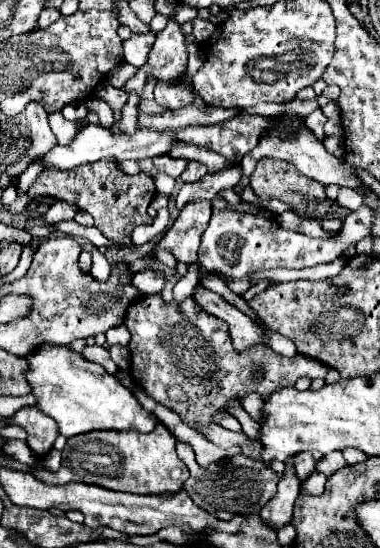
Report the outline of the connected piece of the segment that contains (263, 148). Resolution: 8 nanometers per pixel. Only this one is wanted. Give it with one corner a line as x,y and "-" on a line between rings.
305,124
305,132
301,132
301,136
293,134
293,140
277,140
277,136
265,136
265,140
261,140
261,144
257,144
251,152
247,152
247,154
243,156
243,160
241,160
243,178
241,178
241,182
233,188
237,194
241,194
241,188
249,184
249,176
251,176
251,172
255,170
255,166
257,166
257,162
259,162
261,158
285,160
285,162
293,164
295,168
299,168
305,176
309,176
309,178
313,178
313,180
319,180
319,182
325,184
325,186
329,186
329,184
349,186
349,188
361,186
361,180
355,176
353,168
349,168
343,160
339,160
339,158
335,158
333,154
329,154
329,152
325,150
325,146
315,138
315,134
307,128
307,124

